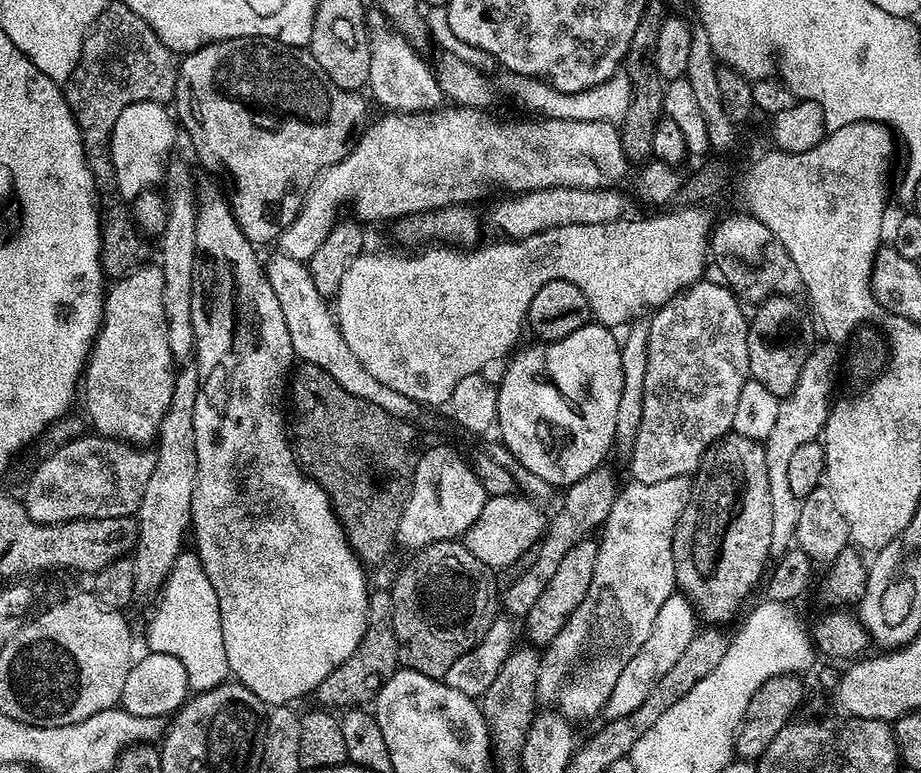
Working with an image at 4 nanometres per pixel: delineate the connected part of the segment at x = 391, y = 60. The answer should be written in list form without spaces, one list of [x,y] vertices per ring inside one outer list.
[[[373,27],[370,32],[370,78],[366,88],[372,91],[371,99],[385,104],[388,107],[385,109],[392,114],[428,114],[439,109],[446,99],[436,81],[435,71],[430,64],[428,68],[427,62],[420,57],[423,55],[404,36],[391,27],[383,27]]]

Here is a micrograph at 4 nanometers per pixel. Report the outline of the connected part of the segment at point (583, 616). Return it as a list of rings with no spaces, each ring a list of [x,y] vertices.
[[[679,476],[666,482],[650,484],[628,482],[628,485],[624,484],[619,489],[598,536],[598,562],[594,562],[594,578],[590,578],[590,590],[586,598],[582,598],[582,606],[570,614],[566,626],[558,630],[558,638],[554,638],[554,642],[543,649],[540,657],[536,687],[539,703],[551,705],[565,720],[588,720],[605,711],[605,704],[617,685],[619,674],[649,637],[654,618],[657,617],[658,610],[662,609],[662,604],[677,591],[672,543],[678,518],[687,504],[689,487],[689,481]]]

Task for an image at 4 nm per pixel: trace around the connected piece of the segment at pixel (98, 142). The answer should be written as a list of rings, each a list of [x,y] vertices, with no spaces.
[[[110,2],[106,10],[98,14],[84,40],[78,66],[62,88],[66,102],[76,119],[76,125],[80,127],[86,162],[94,174],[97,189],[111,189],[116,182],[112,173],[112,131],[114,122],[118,122],[118,114],[122,114],[126,106],[136,102],[156,102],[167,105],[175,101],[177,67],[177,57],[160,41],[158,34],[154,34],[154,30],[150,30],[150,26],[146,26],[146,22],[138,18],[134,10],[130,10],[130,6],[126,6],[123,2]]]

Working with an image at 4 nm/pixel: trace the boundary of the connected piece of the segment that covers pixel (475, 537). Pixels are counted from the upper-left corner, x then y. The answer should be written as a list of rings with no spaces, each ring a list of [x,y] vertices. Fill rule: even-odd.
[[[518,494],[489,496],[474,526],[464,533],[462,543],[470,550],[470,554],[474,554],[474,558],[478,558],[478,562],[493,570],[506,570],[540,542],[547,525],[545,515],[524,497]]]

